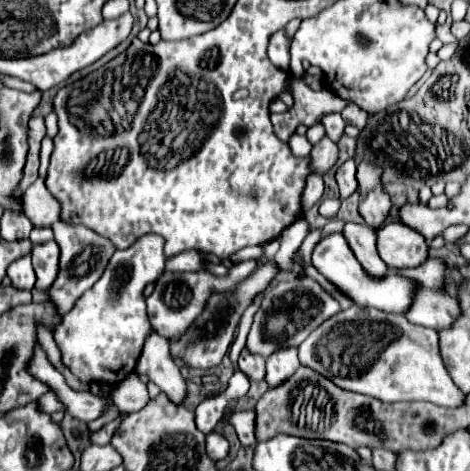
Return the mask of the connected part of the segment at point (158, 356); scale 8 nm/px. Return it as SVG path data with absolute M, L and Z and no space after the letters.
M155 331L145 341L143 353L139 357L139 369L137 371L141 371L155 385L159 385L173 403L183 403L183 399L185 399L185 387L187 385L185 385L185 381L183 381L177 365L169 357L167 339L163 339L161 335L157 335Z

